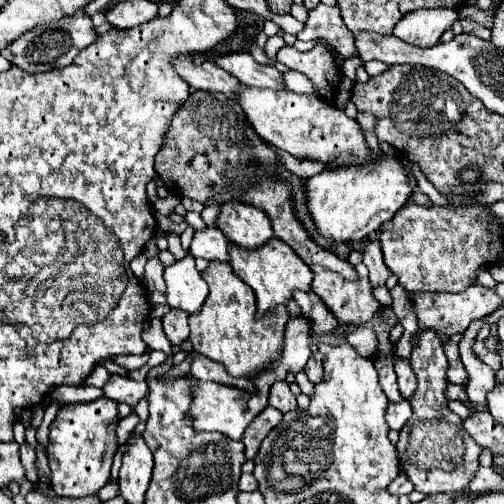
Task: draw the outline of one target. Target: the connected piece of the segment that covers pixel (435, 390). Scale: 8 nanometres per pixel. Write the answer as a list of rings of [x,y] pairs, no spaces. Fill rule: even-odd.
[[[425,329],[417,333],[417,343],[411,351],[411,365],[417,375],[417,389],[409,399],[409,403],[413,405],[413,417],[399,431],[399,441],[395,445],[399,463],[407,477],[413,481],[415,489],[423,495],[443,491],[453,493],[465,489],[479,469],[479,455],[483,449],[473,439],[469,439],[469,435],[465,435],[461,427],[461,417],[453,415],[447,409],[447,399],[443,395],[447,383],[447,359],[441,347],[441,337],[435,329]],[[429,469],[451,471],[453,475],[429,475]]]

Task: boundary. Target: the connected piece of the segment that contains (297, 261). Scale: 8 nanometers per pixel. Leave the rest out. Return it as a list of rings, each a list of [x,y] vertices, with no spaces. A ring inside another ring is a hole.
[[[273,237],[269,243],[257,251],[237,251],[229,247],[231,267],[239,279],[243,279],[257,295],[257,317],[277,305],[287,305],[293,299],[293,291],[311,291],[313,271],[305,265],[305,261],[281,239]]]

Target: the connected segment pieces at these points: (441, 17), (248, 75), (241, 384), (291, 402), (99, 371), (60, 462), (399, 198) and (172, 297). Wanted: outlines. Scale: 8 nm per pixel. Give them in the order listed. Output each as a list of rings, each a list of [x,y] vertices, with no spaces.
[[[451,7],[445,9],[417,9],[413,13],[407,13],[395,27],[393,35],[403,39],[405,43],[419,45],[419,47],[433,47],[443,31],[447,31],[455,21],[459,19],[459,13]]]
[[[231,53],[223,57],[211,57],[219,67],[235,75],[243,85],[259,87],[259,89],[275,89],[285,91],[283,73],[271,65],[261,65],[253,59],[251,53]]]
[[[195,355],[193,359],[193,365],[191,365],[191,373],[199,379],[199,381],[215,381],[215,383],[223,383],[223,385],[231,385],[231,387],[237,387],[237,389],[243,389],[243,391],[249,391],[253,395],[257,395],[257,389],[253,385],[253,381],[249,379],[237,379],[237,377],[231,377],[225,367],[221,363],[215,363],[203,355]]]
[[[277,381],[277,383],[271,385],[269,405],[279,409],[279,411],[283,411],[283,413],[297,409],[297,397],[291,393],[287,381]]]
[[[97,365],[95,367],[95,371],[85,379],[85,385],[95,385],[95,387],[103,387],[105,383],[107,383],[107,379],[109,379],[109,371],[103,367],[103,365]]]
[[[99,397],[89,403],[69,403],[57,411],[49,427],[47,459],[51,467],[51,487],[59,497],[87,497],[111,479],[111,463],[117,451],[119,411],[117,401]]]
[[[383,157],[377,161],[381,161],[377,167],[341,167],[341,171],[323,169],[307,179],[307,211],[321,237],[345,243],[359,241],[377,231],[385,221],[391,221],[407,203],[415,181],[407,177],[399,159]]]
[[[183,257],[165,269],[167,303],[187,313],[199,311],[209,289],[201,273],[195,269],[193,257]]]

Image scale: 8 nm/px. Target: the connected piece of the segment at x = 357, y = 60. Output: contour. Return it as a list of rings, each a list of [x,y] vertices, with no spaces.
[[[353,55],[353,57],[345,59],[345,63],[343,63],[343,75],[347,75],[351,81],[355,81],[355,69],[359,65],[363,65],[363,59],[359,55]]]

